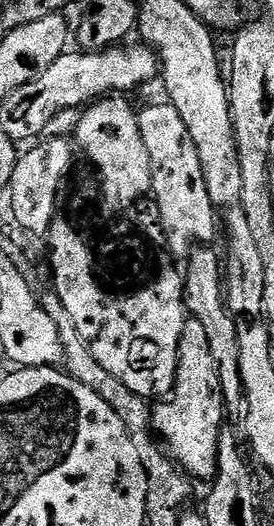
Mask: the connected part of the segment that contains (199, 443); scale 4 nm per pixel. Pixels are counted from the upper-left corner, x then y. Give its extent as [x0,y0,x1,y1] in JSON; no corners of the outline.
[152,317,224,473]

